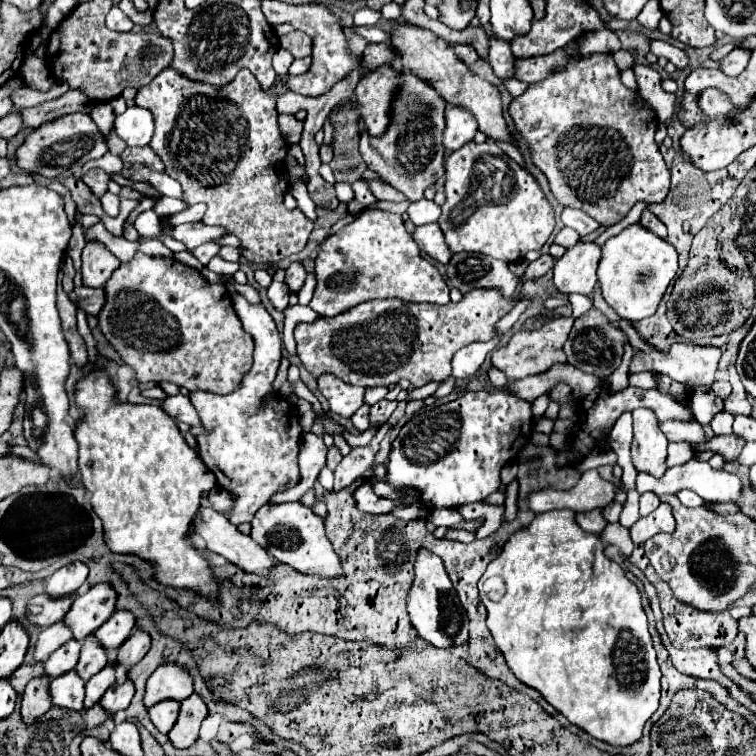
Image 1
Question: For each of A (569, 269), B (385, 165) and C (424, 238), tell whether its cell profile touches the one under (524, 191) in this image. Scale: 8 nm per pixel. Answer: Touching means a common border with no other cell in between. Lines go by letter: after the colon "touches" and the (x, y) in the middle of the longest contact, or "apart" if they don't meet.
A: apart
B: touches (443, 166)
C: touches (444, 238)

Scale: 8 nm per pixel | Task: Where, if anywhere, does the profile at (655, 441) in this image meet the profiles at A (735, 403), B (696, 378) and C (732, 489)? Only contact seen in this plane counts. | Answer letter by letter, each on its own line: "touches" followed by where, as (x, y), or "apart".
A: apart
B: apart
C: touches (652, 474)

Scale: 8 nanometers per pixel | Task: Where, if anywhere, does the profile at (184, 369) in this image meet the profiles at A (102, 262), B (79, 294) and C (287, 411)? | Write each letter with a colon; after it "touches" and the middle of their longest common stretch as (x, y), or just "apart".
A: touches (111, 274)
B: touches (105, 301)
C: touches (252, 355)

